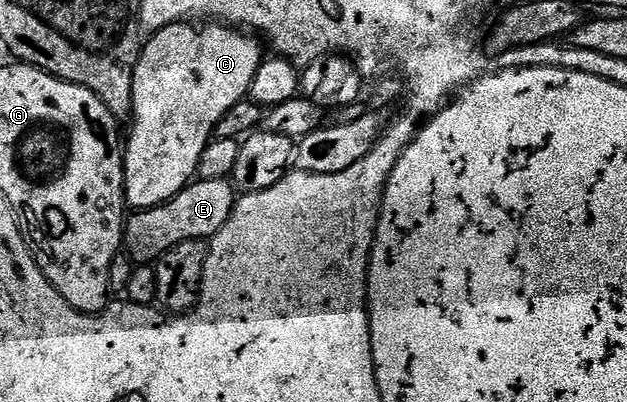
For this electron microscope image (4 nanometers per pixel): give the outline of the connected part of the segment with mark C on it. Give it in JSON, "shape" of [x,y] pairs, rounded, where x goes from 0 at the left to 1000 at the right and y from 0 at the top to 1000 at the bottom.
{"shape":[[[289,57],[262,67],[228,109],[211,206],[207,343],[199,343],[195,403],[201,507],[209,522],[246,520],[273,500],[311,448],[319,386],[335,363],[351,296],[376,256],[394,249],[402,197],[408,197],[408,177],[421,149],[410,100],[397,80],[354,57]]]}

